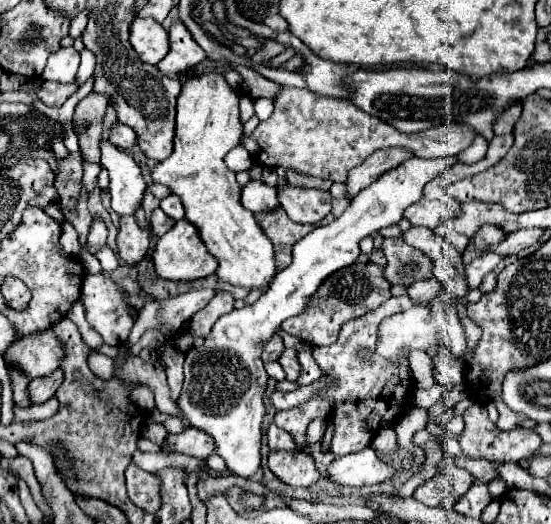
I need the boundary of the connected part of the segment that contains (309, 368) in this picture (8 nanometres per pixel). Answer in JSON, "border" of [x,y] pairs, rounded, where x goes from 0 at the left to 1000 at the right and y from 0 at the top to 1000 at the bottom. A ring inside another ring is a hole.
{"border":[[[552,664],[541,679],[544,679],[548,710],[544,710],[537,733],[541,733],[541,737],[552,737],[552,733],[563,733],[563,729],[574,729],[574,725],[577,725],[577,714],[584,714],[584,710],[577,706],[577,695],[574,695],[570,683],[566,683],[566,668],[563,668],[563,664]]]}

